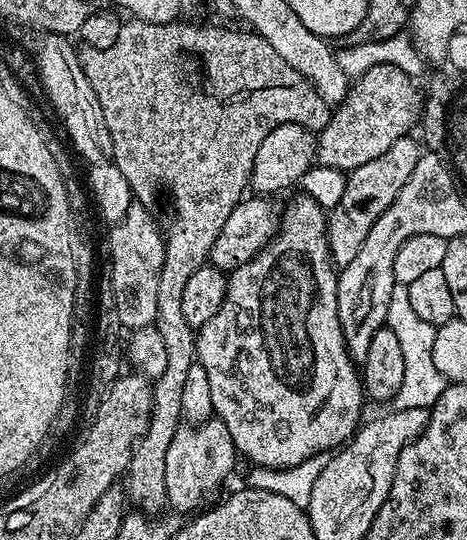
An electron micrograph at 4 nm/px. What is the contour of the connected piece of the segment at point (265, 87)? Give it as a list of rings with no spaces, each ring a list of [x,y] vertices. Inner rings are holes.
[[[130,18],[123,23],[120,38],[116,38],[116,43],[108,46],[108,50],[85,46],[77,49],[84,78],[88,78],[92,90],[96,90],[96,98],[100,98],[100,110],[112,142],[112,163],[124,178],[128,178],[133,199],[139,204],[153,205],[159,184],[170,191],[170,200],[174,203],[174,221],[164,232],[164,266],[160,270],[160,290],[156,290],[156,327],[164,341],[168,366],[164,366],[164,374],[153,381],[151,418],[145,434],[134,446],[130,467],[124,476],[129,503],[139,504],[142,507],[139,509],[150,514],[161,513],[158,511],[167,507],[164,462],[168,445],[182,420],[180,398],[184,378],[196,363],[196,329],[184,322],[184,286],[200,266],[207,264],[212,242],[216,242],[224,222],[228,222],[228,214],[232,214],[247,195],[260,142],[264,142],[264,138],[281,124],[299,124],[311,130],[321,130],[330,121],[332,111],[331,105],[320,98],[317,90],[288,62],[284,62],[284,58],[280,58],[280,54],[276,54],[276,50],[272,50],[257,32],[233,32],[214,24],[186,23],[185,19],[157,24]]]

